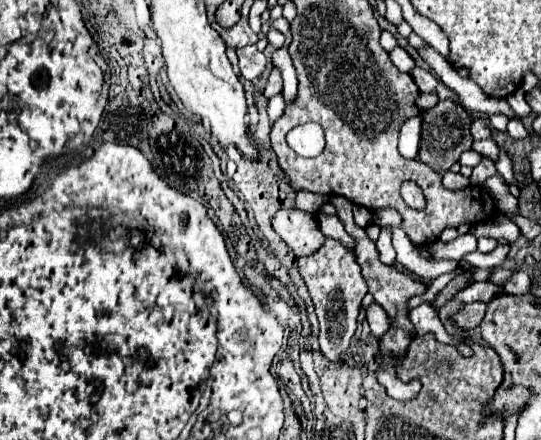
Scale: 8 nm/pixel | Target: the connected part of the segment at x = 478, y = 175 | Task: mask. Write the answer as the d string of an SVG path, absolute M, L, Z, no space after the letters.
M482 158L482 162L472 170L472 176L470 176L470 184L472 186L484 186L484 182L496 174L496 166L492 164L492 160L486 160Z

